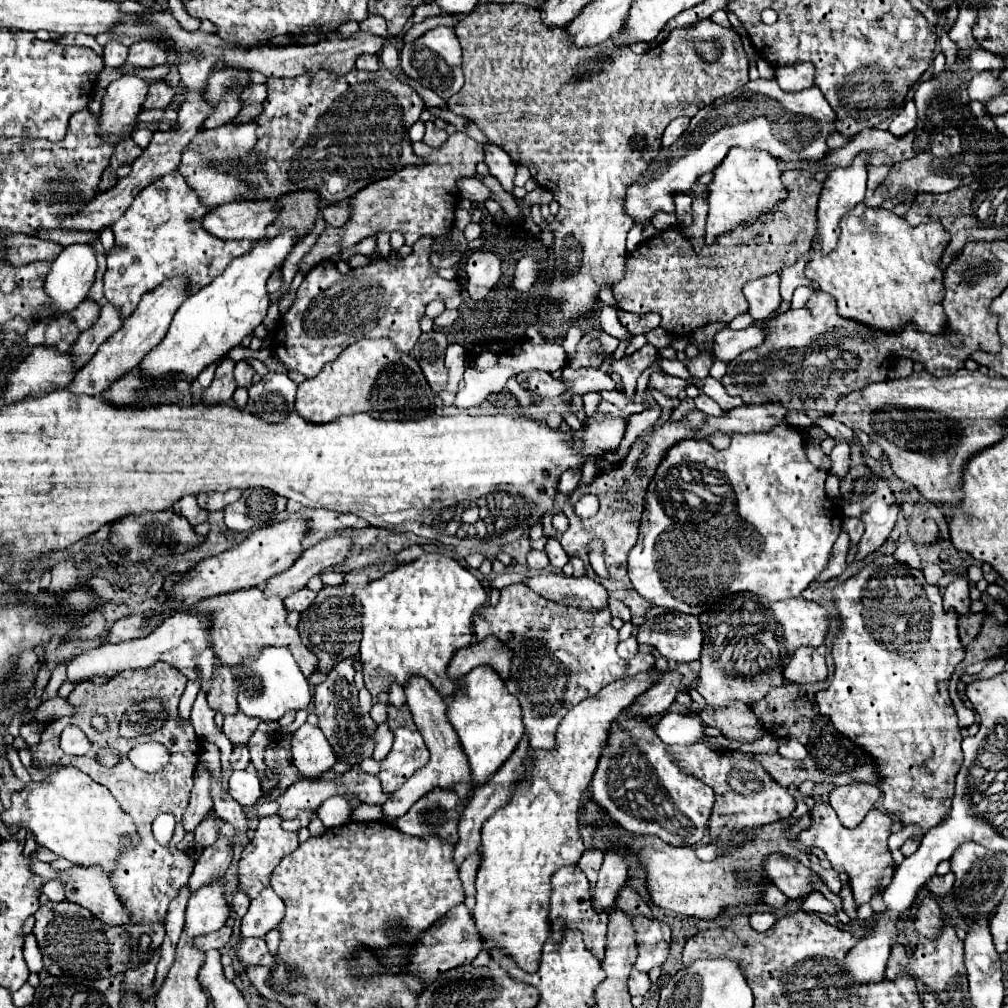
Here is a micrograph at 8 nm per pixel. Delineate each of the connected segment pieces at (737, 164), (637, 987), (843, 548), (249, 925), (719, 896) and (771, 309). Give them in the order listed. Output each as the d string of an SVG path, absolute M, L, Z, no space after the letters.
M733 147L725 161L713 171L713 181L707 185L707 225L705 225L705 243L711 245L719 235L731 233L741 225L757 221L761 215L773 213L781 201L785 201L787 191L781 183L779 161L765 151L747 151Z
M631 971L631 977L629 977L629 993L631 995L645 995L651 987L651 981L649 981L649 973L643 973L643 971Z
M841 531L839 539L837 539L835 545L833 545L829 565L825 567L825 571L821 571L821 573L817 575L815 583L827 583L827 581L831 581L831 579L837 579L837 577L843 573L843 569L845 569L847 551L849 551L849 537L845 537L845 531Z
M267 887L251 901L249 911L241 921L241 935L263 937L279 925L283 915L285 915L285 903L281 901L281 897L277 897L277 893L271 887Z
M803 815L799 819L789 817L785 821L765 825L755 833L753 841L747 841L745 847L737 849L737 853L729 853L725 857L717 857L709 863L703 863L693 847L673 847L659 837L649 837L649 835L621 835L621 829L611 829L619 841L627 843L633 847L637 857L643 861L645 871L647 871L647 885L651 899L657 907L675 911L687 917L695 919L715 919L723 909L731 905L755 905L763 903L765 895L765 885L769 885L769 877L765 873L765 859L773 853L785 855L789 859L797 859L815 873L821 875L821 879L827 883L827 887L833 893L839 893L841 883L839 883L839 873L833 869L823 869L819 863L811 863L805 851L797 851L795 847L795 837L811 825L811 815Z
M767 275L757 281L751 281L743 289L747 303L749 303L749 315L757 321L769 319L781 305L779 295L779 275Z

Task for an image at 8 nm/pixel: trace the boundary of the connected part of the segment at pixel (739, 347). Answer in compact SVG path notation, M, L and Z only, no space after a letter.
M729 327L721 329L715 335L715 345L713 345L713 357L719 361L733 361L737 355L741 355L747 349L753 349L757 345L761 345L761 341L765 339L765 331L759 327L747 327L741 331L733 331Z

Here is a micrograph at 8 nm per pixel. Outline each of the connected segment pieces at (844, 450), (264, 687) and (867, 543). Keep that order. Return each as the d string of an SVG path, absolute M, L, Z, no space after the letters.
M839 443L839 445L835 445L835 449L831 451L831 455L829 455L829 459L831 459L831 473L833 475L837 475L837 477L845 477L847 475L847 471L849 471L849 445L847 443Z
M281 647L263 649L259 659L245 661L237 667L231 667L231 671L237 677L237 681L243 685L241 687L243 691L239 691L237 701L241 711L249 717L257 717L261 721L279 721L287 711L307 709L311 703L309 683L287 649Z
M877 479L877 491L871 493L859 505L853 503L849 507L843 507L843 515L859 517L865 523L865 535L857 545L857 557L855 557L855 561L863 561L869 553L877 551L891 535L899 515L899 505L887 481Z

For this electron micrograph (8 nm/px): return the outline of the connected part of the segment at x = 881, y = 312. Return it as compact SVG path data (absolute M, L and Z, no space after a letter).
M863 203L857 205L841 219L841 235L837 247L823 255L819 245L813 247L813 259L805 267L805 277L819 283L819 289L829 293L837 301L839 315L845 319L853 319L867 327L901 333L907 325L915 325L923 333L943 335L947 333L947 315L941 307L943 301L943 269L939 267L945 245L949 243L949 235L941 223L923 223L911 227L903 221L903 217L875 207L869 209Z

